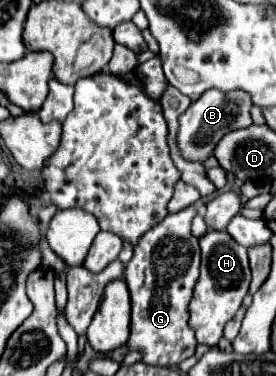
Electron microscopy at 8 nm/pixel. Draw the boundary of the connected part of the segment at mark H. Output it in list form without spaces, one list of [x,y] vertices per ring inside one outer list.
[[[207,231],[201,239],[201,275],[193,287],[193,297],[189,301],[189,327],[195,331],[197,343],[217,345],[223,337],[223,327],[239,311],[243,297],[249,291],[251,269],[247,259],[247,249],[241,247],[227,231]]]

